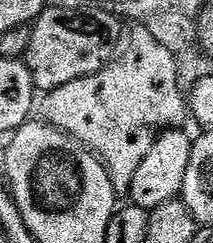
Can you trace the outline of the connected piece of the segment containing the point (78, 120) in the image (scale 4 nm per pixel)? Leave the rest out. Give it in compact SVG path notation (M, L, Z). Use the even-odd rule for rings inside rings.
M137 26L131 29L124 47L110 63L94 74L76 78L74 82L68 82L68 86L45 93L40 100L40 116L45 123L67 132L72 139L80 141L89 152L95 152L102 159L103 166L108 170L108 178L112 178L114 195L118 198L129 197L132 177L136 175L140 162L144 162L148 150L152 150L158 135L167 128L182 128L185 120L188 120L188 100L178 78L172 50L160 46L160 42L156 42L148 30Z

